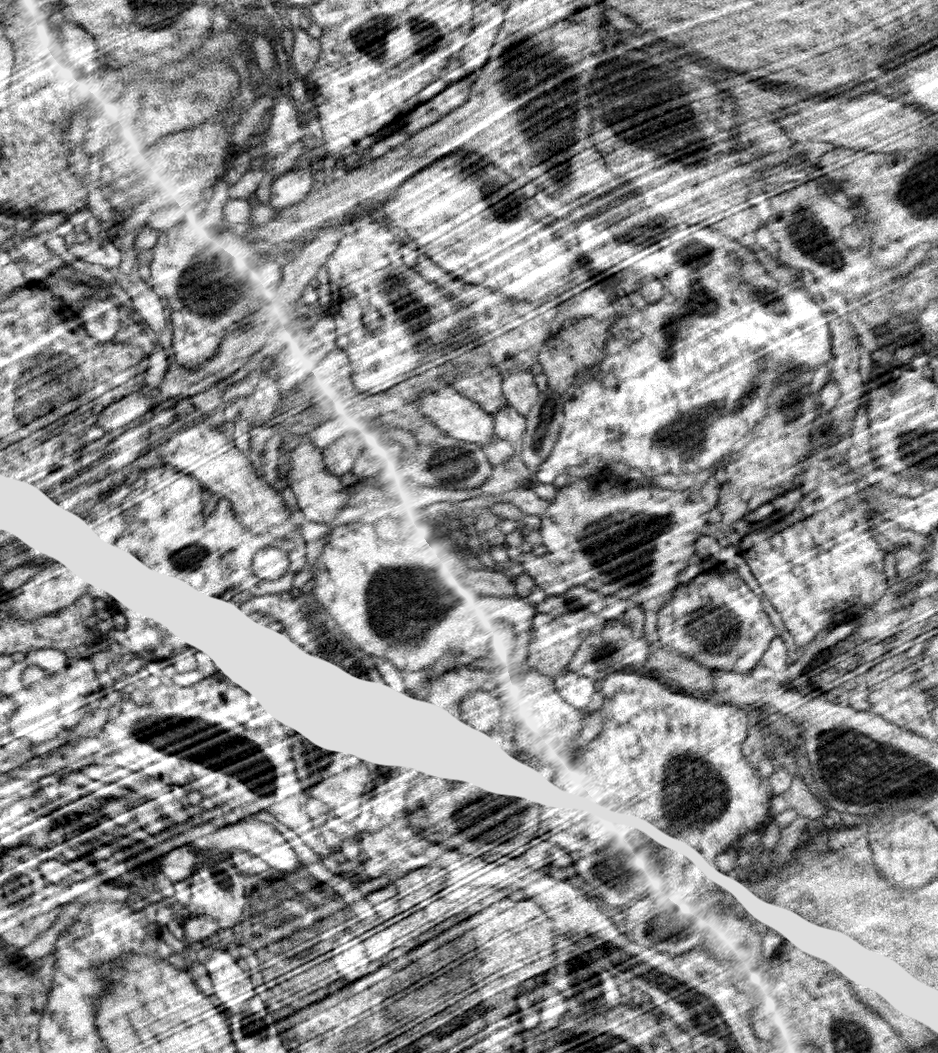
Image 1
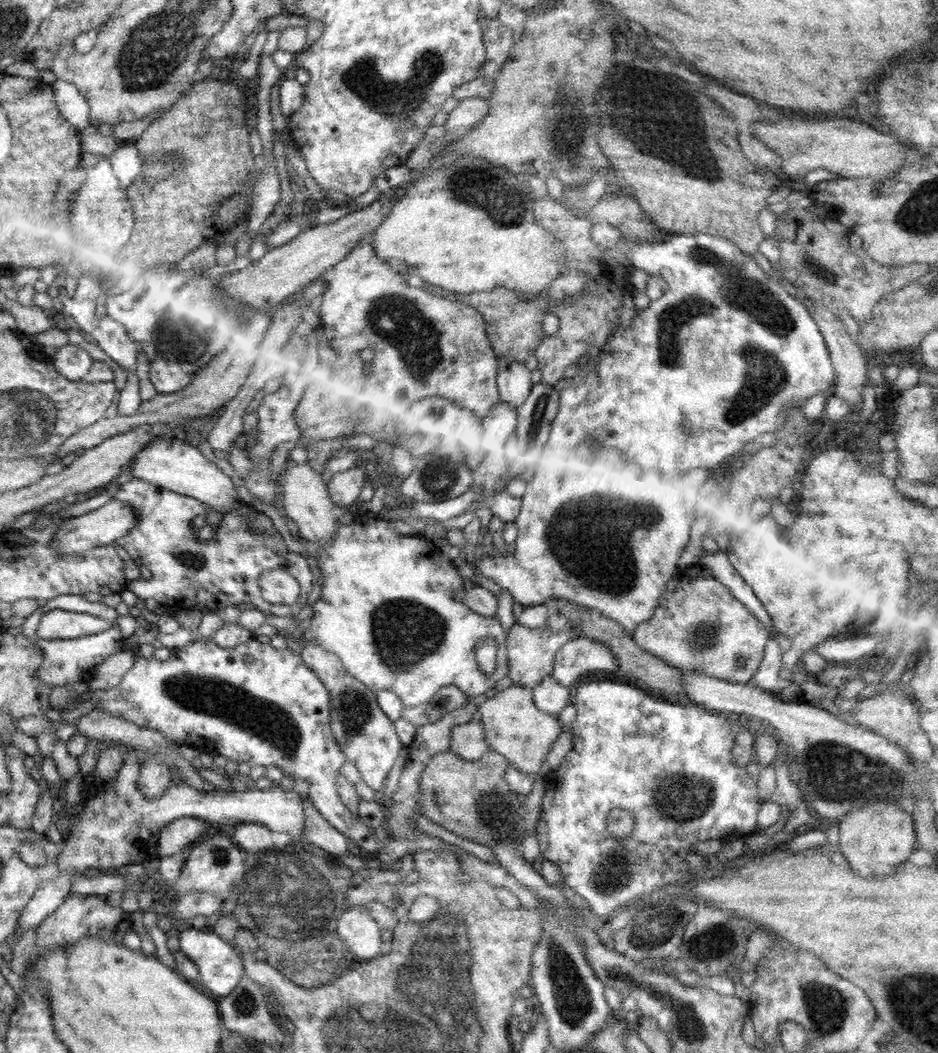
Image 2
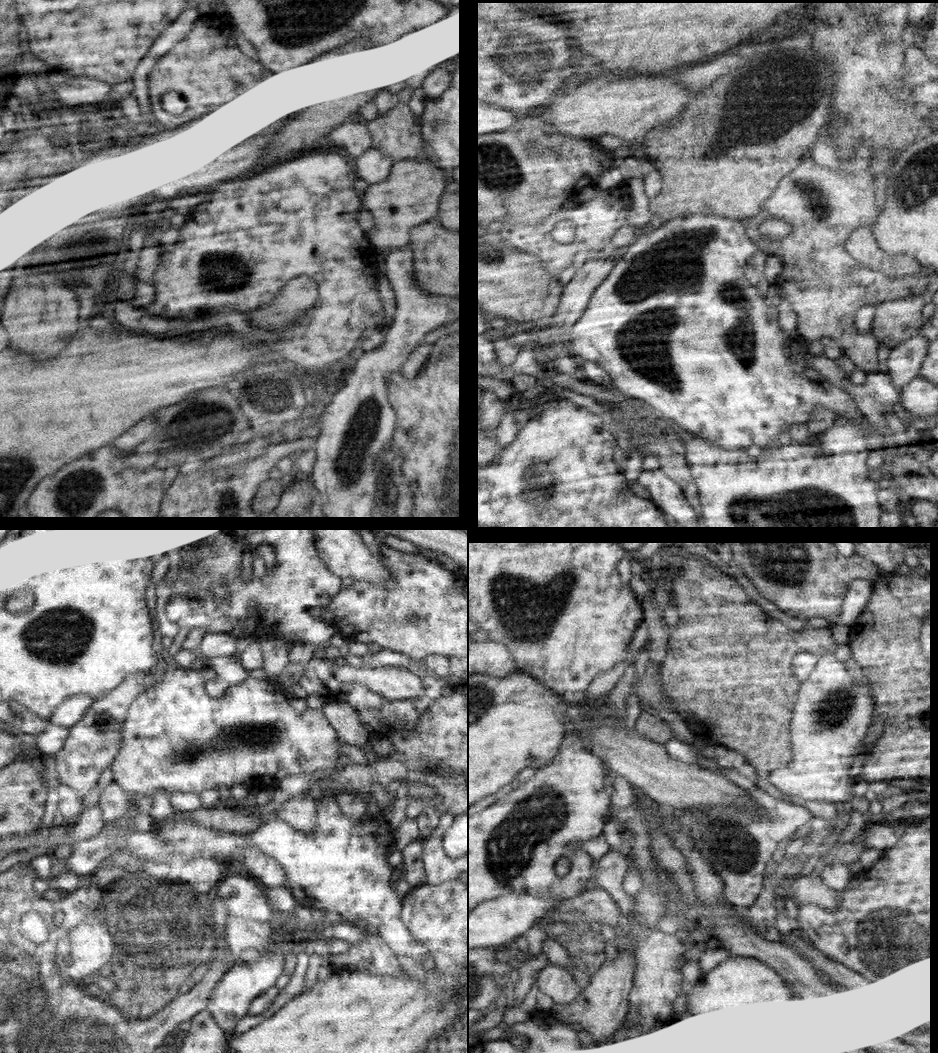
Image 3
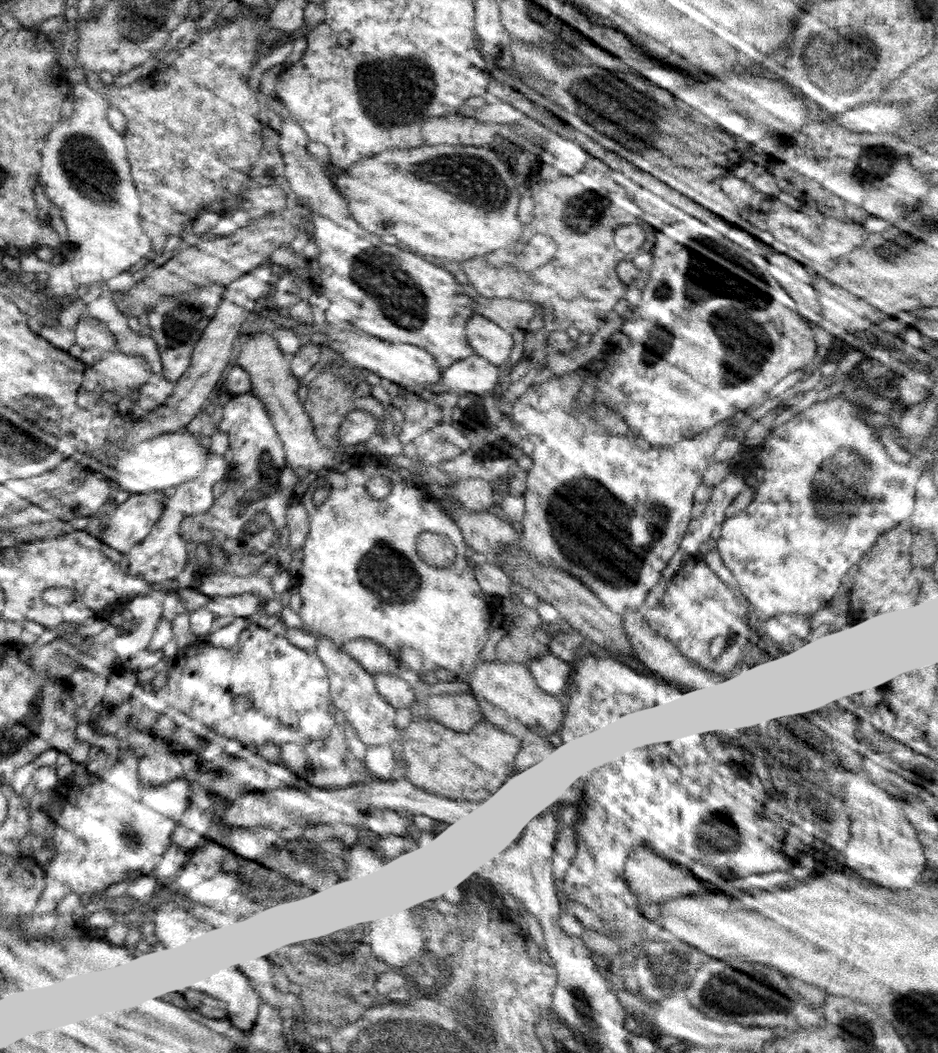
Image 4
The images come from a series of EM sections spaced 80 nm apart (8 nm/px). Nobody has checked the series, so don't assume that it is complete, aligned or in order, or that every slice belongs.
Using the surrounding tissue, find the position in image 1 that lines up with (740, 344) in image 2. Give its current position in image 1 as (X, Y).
(741, 339)

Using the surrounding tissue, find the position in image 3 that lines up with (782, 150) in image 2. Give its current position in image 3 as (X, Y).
(645, 120)

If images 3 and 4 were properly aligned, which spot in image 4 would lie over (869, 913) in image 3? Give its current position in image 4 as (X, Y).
(54, 398)

